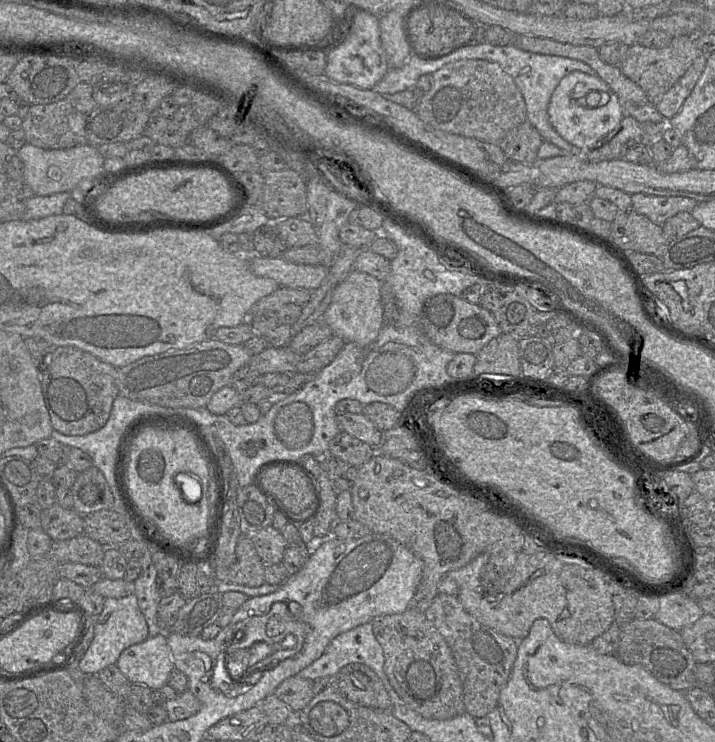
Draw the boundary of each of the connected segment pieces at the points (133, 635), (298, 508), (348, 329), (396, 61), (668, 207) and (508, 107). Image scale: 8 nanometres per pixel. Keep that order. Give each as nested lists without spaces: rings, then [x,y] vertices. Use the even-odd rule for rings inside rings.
[[[135,594],[123,598],[105,598],[103,611],[94,618],[94,638],[80,660],[78,669],[85,675],[97,675],[104,668],[116,665],[125,649],[142,643],[148,638],[148,625]]]
[[[288,466],[269,468],[262,475],[262,484],[297,517],[309,519],[315,514],[317,493],[300,470]]]
[[[354,269],[335,287],[322,321],[330,327],[333,335],[345,342],[354,342],[360,346],[370,345],[384,325],[382,282],[370,274]]]
[[[390,11],[379,18],[380,41],[389,68],[399,68],[410,57],[404,38],[402,13]]]
[[[631,195],[631,209],[658,225],[663,225],[679,212],[691,212],[697,204],[695,199],[682,196]]]
[[[465,59],[444,65],[432,75],[432,85],[414,109],[424,122],[445,132],[499,144],[506,133],[527,120],[524,98],[513,79],[495,62]]]

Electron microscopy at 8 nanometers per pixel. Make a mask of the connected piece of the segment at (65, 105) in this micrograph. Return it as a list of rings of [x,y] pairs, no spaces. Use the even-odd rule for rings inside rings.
[[[67,100],[30,105],[22,121],[26,142],[42,149],[68,149],[88,145],[85,131],[86,114],[76,110]]]

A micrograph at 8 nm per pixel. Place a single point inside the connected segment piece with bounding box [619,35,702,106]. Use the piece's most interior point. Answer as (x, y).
(655, 71)

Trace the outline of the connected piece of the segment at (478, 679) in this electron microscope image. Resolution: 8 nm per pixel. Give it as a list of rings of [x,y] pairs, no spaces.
[[[438,593],[425,616],[452,651],[462,681],[465,713],[474,718],[486,717],[497,705],[500,692],[510,678],[519,641],[478,622],[464,609],[457,596]]]

